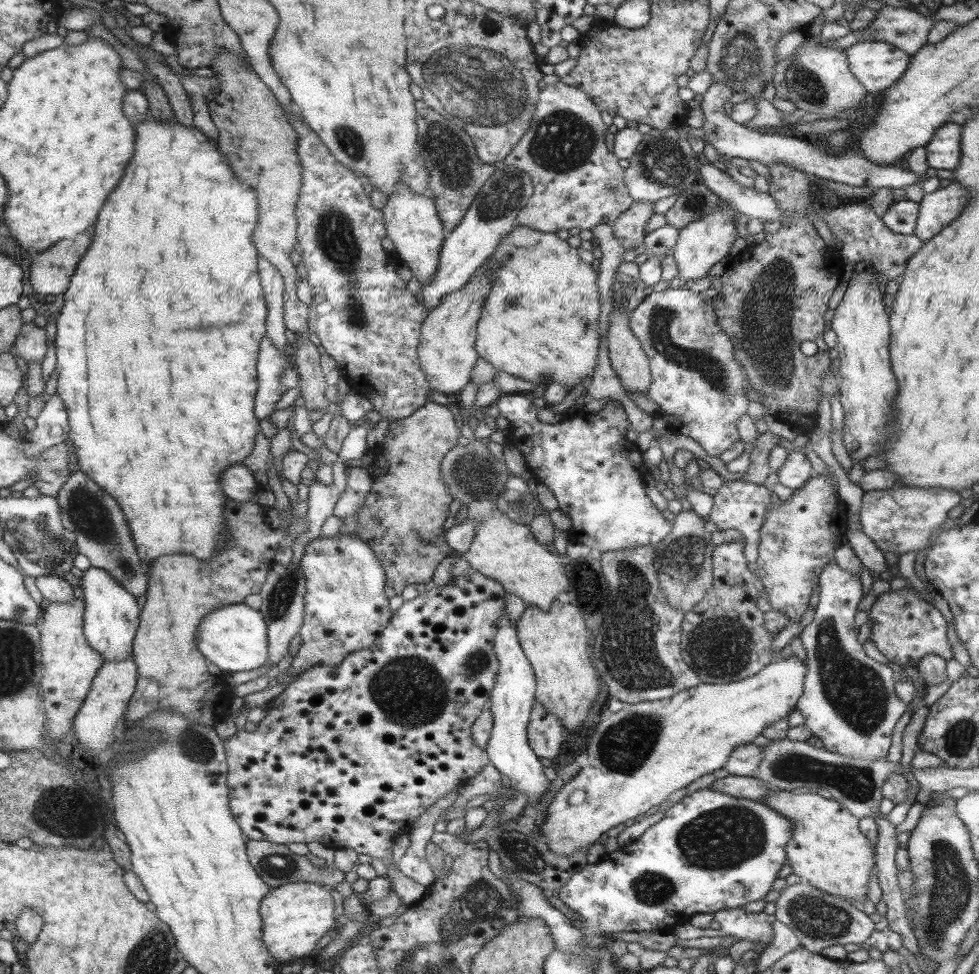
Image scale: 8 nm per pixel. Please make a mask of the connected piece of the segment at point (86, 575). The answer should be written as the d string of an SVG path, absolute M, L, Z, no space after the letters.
M89 567L83 572L84 603L86 604L84 631L87 641L94 649L103 654L107 661L133 659L135 650L135 633L139 626L141 611L135 596L107 569Z

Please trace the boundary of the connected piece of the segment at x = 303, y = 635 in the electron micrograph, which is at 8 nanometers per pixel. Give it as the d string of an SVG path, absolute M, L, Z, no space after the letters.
M335 534L332 537L318 537L307 543L300 558L301 572L305 578L305 615L299 628L301 642L296 655L291 660L289 670L293 679L299 673L315 665L338 665L352 652L368 649L379 633L390 623L391 612L387 606L385 569L379 566L374 550L363 544L359 537Z

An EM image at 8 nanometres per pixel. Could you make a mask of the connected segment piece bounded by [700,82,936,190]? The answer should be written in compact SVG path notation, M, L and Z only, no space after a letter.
M715 82L703 92L700 103L700 109L703 112L703 125L701 126L703 141L709 142L725 158L743 158L743 160L757 161L764 165L779 162L779 164L791 166L809 177L825 178L825 180L833 180L833 182L848 184L852 187L869 187L871 190L904 189L909 184L920 184L919 179L925 180L928 177L936 176L936 170L931 167L925 170L925 174L921 174L925 175L925 178L919 178L911 170L903 170L899 166L875 166L855 150L847 149L841 153L829 153L797 134L758 133L755 129L747 129L745 125L739 125L725 115L723 104L732 94L733 90L729 86L725 86L723 82Z

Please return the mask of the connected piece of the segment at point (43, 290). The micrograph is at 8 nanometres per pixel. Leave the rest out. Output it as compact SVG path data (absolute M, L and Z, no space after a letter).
M83 234L75 239L59 241L47 251L35 255L30 266L33 292L42 296L67 292L89 246L91 246L91 236Z

